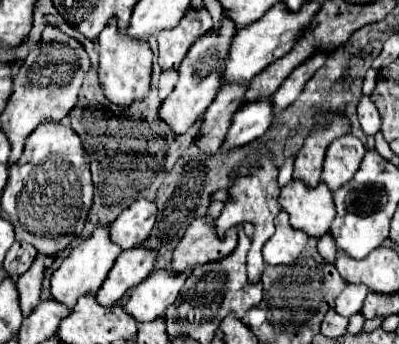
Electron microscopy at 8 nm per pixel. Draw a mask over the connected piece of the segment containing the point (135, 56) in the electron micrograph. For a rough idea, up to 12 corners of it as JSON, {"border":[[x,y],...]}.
{"border":[[115,18],[97,42],[99,82],[119,106],[145,98],[151,46],[119,32]]}

